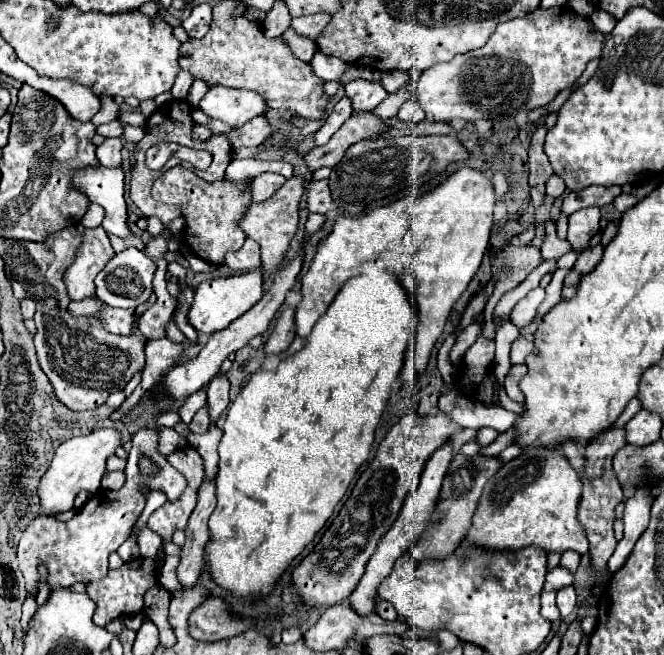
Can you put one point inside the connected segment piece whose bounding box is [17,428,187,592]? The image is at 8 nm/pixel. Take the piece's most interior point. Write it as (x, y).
(76, 551)

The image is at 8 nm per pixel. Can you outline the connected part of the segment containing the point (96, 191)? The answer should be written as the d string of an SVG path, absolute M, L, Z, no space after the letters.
M83 168L75 174L73 184L79 188L91 202L97 202L105 208L103 228L119 238L137 238L131 226L127 224L125 216L125 184L123 184L123 170L121 168Z

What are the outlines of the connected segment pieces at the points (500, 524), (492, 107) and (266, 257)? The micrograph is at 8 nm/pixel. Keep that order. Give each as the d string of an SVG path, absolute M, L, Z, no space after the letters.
M527 446L517 458L503 464L503 468L487 482L473 526L463 540L493 550L541 546L545 552L575 550L585 554L589 544L583 524L579 524L581 496L581 476L559 448Z
M569 6L563 8L537 8L535 12L501 22L489 42L483 48L465 52L455 56L449 62L439 62L427 68L413 84L415 84L415 100L427 114L431 122L449 122L451 118L461 120L479 120L479 118L497 118L497 116L515 116L519 110L533 110L539 106L547 106L553 98L571 86L587 62L601 56L605 36L591 24L587 16L575 14Z
M293 176L291 180L287 180L269 200L263 202L251 202L251 206L245 210L240 226L247 238L255 240L261 246L261 262L265 266L264 282L271 280L273 275L281 266L283 266L283 256L289 248L289 242L293 240L295 232L297 232L297 224L299 224L299 200L303 196L303 178Z

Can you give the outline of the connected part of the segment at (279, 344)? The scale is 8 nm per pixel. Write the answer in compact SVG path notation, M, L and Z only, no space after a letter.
M285 308L283 314L277 318L275 330L265 344L267 354L281 354L285 352L295 338L295 308Z

